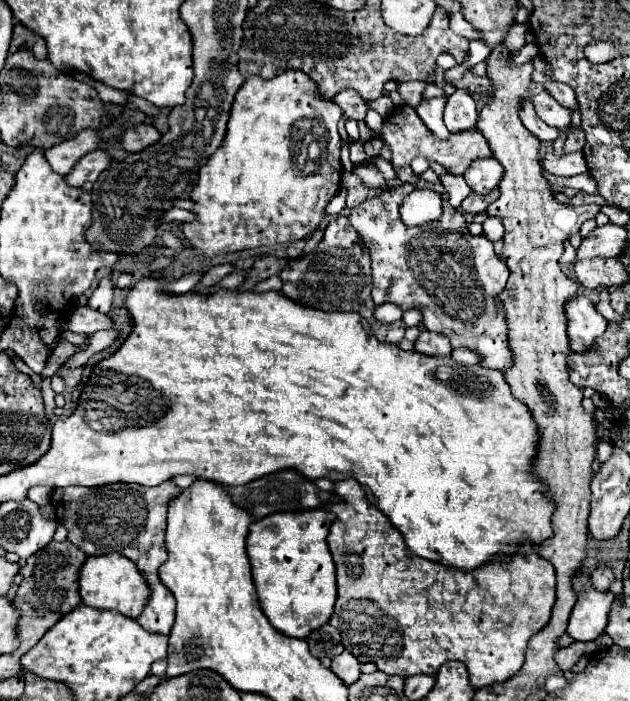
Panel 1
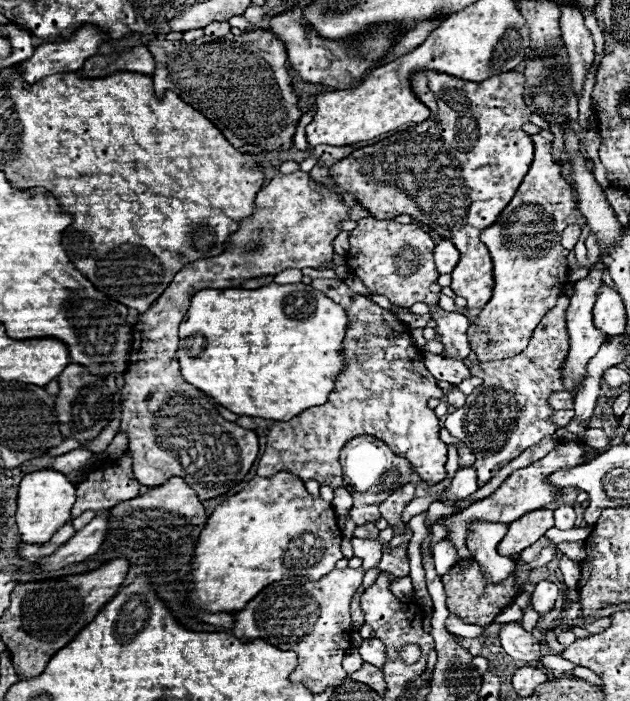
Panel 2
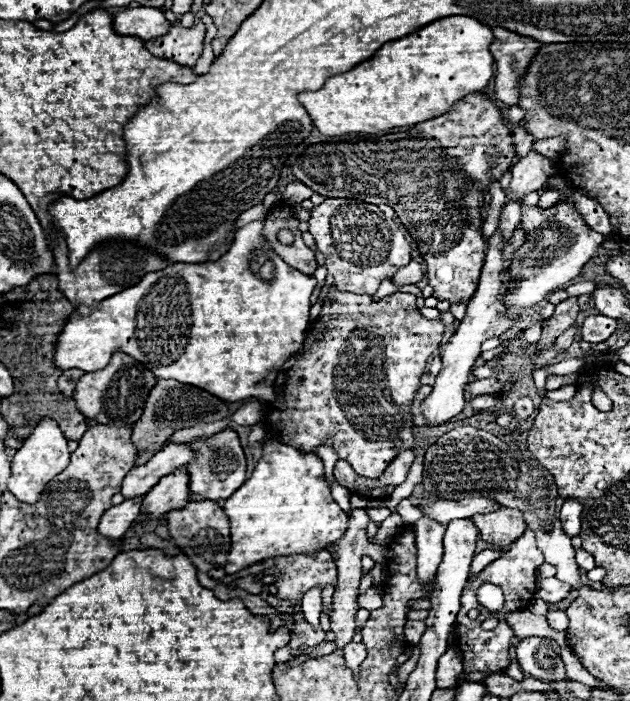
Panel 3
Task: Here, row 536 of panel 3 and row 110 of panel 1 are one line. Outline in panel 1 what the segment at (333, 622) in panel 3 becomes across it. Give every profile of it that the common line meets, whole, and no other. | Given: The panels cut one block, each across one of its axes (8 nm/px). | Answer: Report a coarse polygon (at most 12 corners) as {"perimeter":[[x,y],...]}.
{"perimeter":[[342,90],[334,98],[352,120],[364,120],[368,106],[354,90]]}

